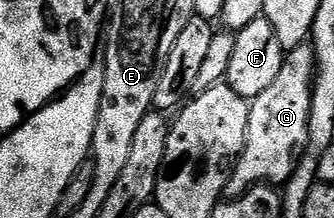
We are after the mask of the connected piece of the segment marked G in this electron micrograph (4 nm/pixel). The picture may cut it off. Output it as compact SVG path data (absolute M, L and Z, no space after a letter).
M304 44L286 51L281 72L273 79L273 84L261 92L261 96L250 99L249 128L245 132L245 148L231 169L231 179L225 191L228 199L240 198L246 190L260 184L283 184L295 170L297 155L307 144L309 136L309 108L311 107L311 83L315 81L315 51L310 45Z

